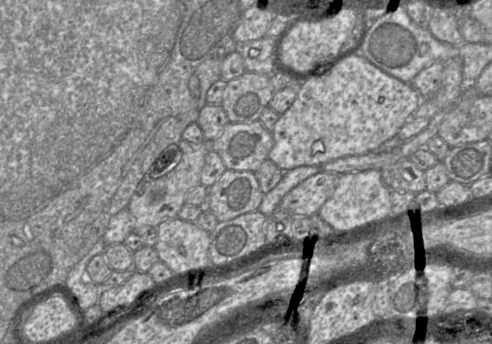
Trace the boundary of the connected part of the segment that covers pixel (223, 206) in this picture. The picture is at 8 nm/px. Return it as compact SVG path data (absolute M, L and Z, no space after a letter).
M226 170L209 188L210 211L218 222L259 210L264 193L254 172Z

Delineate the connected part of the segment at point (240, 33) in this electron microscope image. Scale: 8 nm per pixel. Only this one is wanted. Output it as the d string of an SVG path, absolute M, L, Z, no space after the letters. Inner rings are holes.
M251 6L242 13L233 32L233 38L238 44L243 44L265 37L276 14L265 7Z

